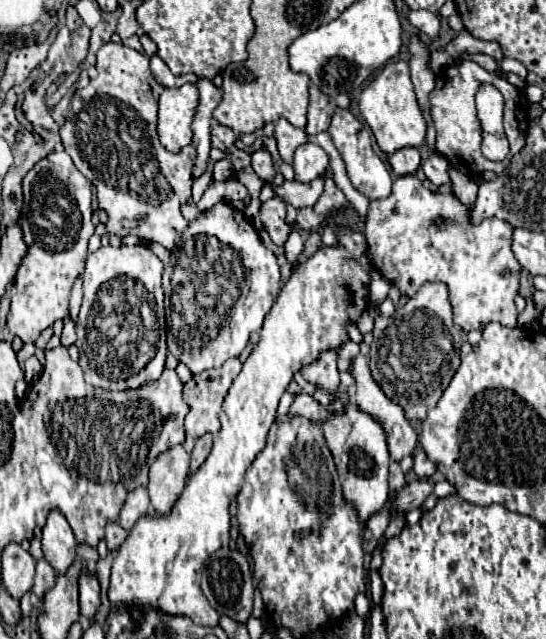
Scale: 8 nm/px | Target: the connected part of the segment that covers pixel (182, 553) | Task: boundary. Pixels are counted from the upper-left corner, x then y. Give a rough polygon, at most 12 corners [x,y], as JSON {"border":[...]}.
{"border":[[363,231],[297,265],[167,517],[119,547],[109,599],[219,621],[199,575],[293,375],[367,309]]}

